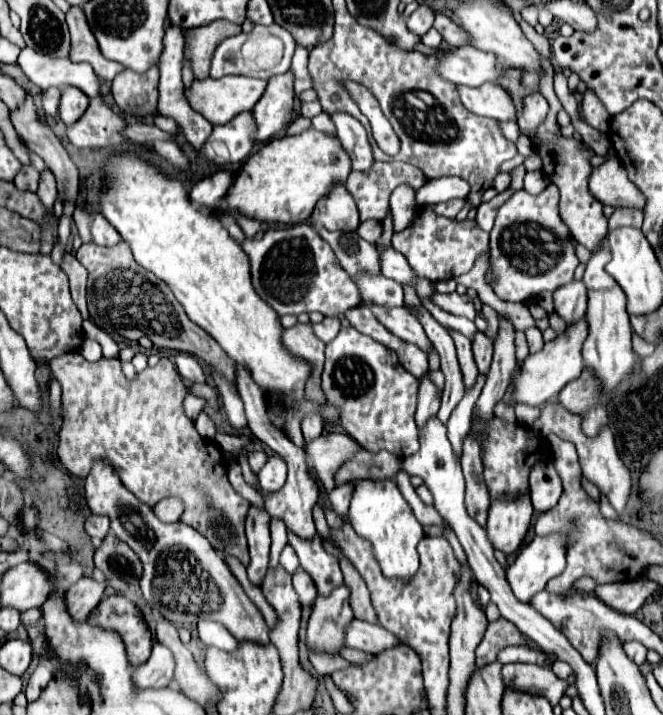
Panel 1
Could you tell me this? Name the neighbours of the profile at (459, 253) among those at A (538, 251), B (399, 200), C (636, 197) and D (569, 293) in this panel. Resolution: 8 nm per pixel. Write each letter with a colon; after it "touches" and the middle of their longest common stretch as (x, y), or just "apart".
A: touches (489, 244)
B: touches (410, 224)
C: apart
D: apart

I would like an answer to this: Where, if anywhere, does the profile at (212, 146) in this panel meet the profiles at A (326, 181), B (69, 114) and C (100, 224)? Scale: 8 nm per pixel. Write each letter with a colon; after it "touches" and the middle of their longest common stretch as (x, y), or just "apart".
A: touches (248, 158)
B: apart
C: apart

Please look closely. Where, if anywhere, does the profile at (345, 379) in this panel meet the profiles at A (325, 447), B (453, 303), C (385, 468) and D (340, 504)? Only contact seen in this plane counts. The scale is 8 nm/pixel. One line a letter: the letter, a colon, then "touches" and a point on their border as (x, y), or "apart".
A: touches (350, 436)
B: apart
C: touches (381, 451)
D: apart

